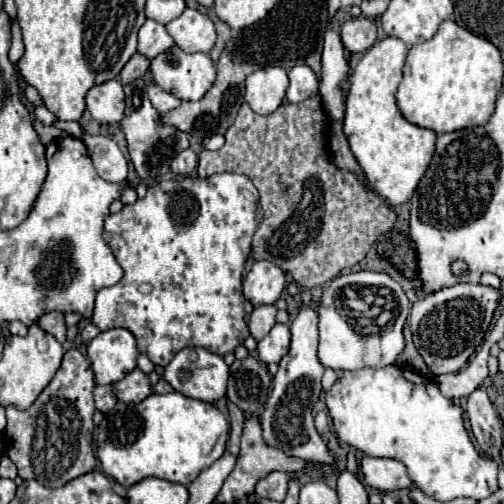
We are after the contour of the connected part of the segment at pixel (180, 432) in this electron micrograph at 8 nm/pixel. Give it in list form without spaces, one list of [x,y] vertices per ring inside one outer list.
[[[178,392],[150,394],[138,404],[118,402],[106,412],[98,426],[96,456],[102,472],[124,488],[150,476],[176,484],[190,484],[224,454],[228,432],[230,424],[214,404]]]

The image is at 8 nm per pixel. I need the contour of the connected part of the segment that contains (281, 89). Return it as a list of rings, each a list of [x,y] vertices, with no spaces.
[[[278,66],[256,70],[246,78],[246,102],[256,114],[270,116],[286,96],[286,90],[290,86],[288,72]]]

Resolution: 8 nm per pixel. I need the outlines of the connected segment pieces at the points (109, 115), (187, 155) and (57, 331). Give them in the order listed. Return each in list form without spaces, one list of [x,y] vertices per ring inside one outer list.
[[[118,80],[94,86],[86,94],[86,108],[102,124],[118,124],[124,114],[124,90]]]
[[[186,148],[186,150],[182,150],[182,152],[174,158],[174,162],[172,162],[170,168],[172,168],[174,174],[190,176],[190,174],[196,172],[196,166],[198,166],[198,156],[196,156],[196,152],[194,152],[192,148]]]
[[[48,312],[38,320],[38,326],[42,326],[42,330],[46,330],[48,334],[54,334],[58,338],[60,344],[64,344],[66,340],[66,326],[64,326],[64,314],[60,312]]]

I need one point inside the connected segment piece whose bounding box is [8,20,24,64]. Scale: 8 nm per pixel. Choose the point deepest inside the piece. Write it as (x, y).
(16, 49)

